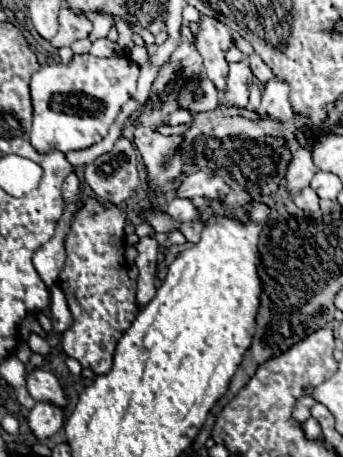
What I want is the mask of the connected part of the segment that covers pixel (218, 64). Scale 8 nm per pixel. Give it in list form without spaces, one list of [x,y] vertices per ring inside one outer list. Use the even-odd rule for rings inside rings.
[[[202,17],[196,23],[194,45],[202,55],[206,75],[214,81],[218,89],[222,89],[226,81],[226,73],[228,73],[226,53],[234,47],[234,37],[236,35],[226,25],[222,25],[222,21],[214,17]]]

